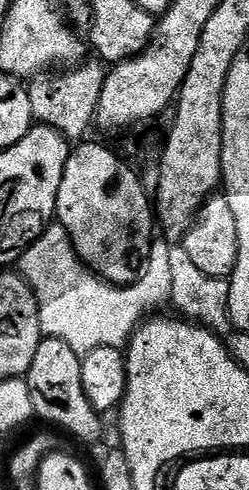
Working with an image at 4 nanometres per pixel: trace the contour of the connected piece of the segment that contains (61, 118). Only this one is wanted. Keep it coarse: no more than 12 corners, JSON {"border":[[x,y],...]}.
{"border":[[102,63],[30,81],[35,120],[69,142],[95,124]]}

